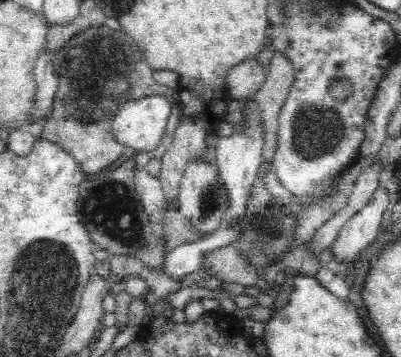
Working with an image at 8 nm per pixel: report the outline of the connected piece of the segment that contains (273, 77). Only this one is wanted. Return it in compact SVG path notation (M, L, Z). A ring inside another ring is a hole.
M277 53L271 60L268 66L268 73L266 81L263 86L256 92L255 100L256 105L261 109L259 113L261 123L264 126L264 144L261 147L261 155L263 155L263 161L265 163L272 163L274 152L278 146L278 117L281 112L281 108L285 105L287 98L289 98L289 89L294 81L294 68L289 59L285 56L281 56L281 53Z

